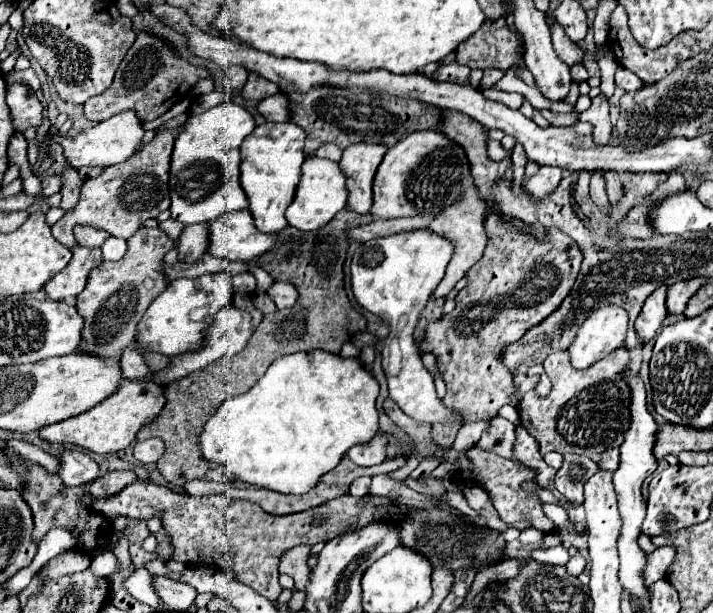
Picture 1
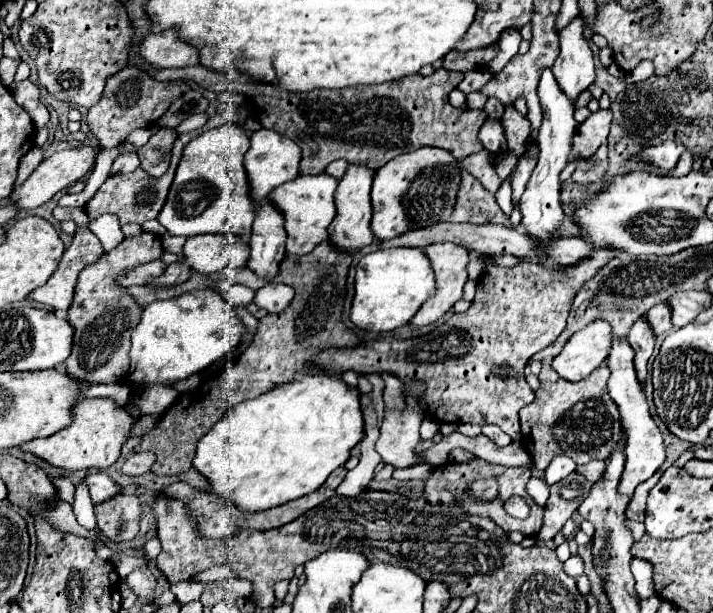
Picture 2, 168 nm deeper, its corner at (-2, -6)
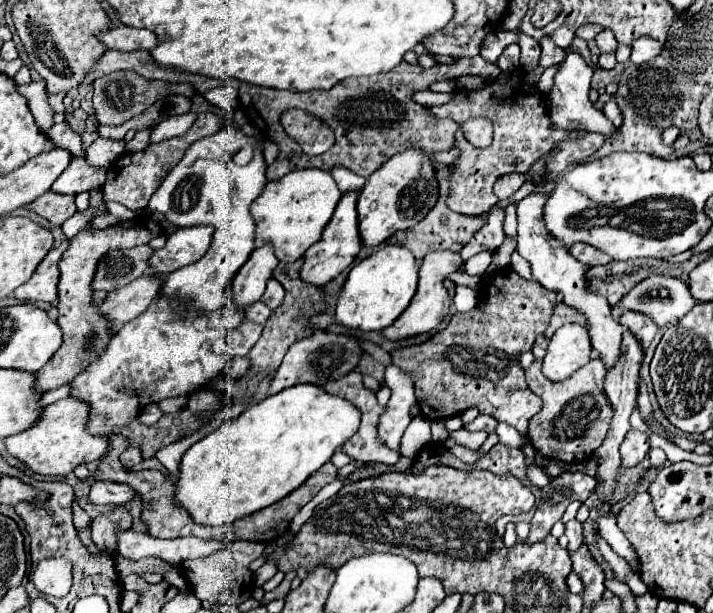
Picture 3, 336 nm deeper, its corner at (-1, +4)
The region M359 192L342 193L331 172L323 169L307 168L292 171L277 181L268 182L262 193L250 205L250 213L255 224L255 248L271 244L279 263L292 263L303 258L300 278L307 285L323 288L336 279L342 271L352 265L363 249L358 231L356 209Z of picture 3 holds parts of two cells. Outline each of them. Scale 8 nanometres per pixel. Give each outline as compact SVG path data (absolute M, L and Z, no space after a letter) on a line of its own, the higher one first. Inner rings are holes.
M299 169L299 171L287 173L277 181L268 182L262 193L250 205L250 213L255 224L255 248L271 244L279 263L292 263L303 258L307 249L322 238L322 232L333 217L342 195L331 172L323 169Z
M350 191L343 193L338 206L333 213L328 225L322 232L320 241L314 243L304 253L302 266L300 267L300 278L307 285L323 288L336 279L342 271L352 265L354 259L363 249L358 231L358 212L356 209L359 192Z

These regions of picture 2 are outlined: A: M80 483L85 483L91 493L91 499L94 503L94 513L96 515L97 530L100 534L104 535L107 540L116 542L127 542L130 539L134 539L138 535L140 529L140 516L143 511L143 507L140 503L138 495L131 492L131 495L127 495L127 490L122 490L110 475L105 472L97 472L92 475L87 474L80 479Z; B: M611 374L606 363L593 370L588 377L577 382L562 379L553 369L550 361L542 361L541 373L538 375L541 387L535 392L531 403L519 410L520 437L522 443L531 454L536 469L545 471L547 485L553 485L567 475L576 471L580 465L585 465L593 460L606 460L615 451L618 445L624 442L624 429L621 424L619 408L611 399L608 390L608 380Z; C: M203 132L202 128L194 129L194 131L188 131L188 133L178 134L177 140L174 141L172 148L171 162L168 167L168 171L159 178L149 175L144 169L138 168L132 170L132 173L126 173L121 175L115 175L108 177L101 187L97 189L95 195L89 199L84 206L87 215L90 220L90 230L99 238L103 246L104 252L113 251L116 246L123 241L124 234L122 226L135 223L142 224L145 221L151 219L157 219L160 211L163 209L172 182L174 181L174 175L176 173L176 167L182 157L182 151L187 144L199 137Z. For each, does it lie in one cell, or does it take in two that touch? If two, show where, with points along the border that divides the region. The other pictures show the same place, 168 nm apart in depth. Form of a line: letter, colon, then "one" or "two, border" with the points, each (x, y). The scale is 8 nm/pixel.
A: two, border (122, 490), (105, 501), (94, 504)
B: two, border (578, 465), (569, 456), (561, 453), (557, 454), (550, 461), (545, 469), (546, 471)
C: two, border (90, 220), (109, 213), (118, 218), (121, 226)

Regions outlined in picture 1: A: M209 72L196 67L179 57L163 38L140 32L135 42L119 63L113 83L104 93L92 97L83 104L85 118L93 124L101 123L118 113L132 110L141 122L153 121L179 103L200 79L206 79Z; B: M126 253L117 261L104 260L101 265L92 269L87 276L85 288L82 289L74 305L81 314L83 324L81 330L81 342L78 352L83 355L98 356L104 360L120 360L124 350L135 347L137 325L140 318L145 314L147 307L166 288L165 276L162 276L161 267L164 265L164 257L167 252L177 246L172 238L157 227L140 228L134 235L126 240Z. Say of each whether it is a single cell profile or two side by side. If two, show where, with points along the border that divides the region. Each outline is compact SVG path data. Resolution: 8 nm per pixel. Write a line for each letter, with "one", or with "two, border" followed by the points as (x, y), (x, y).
A: one
B: one

